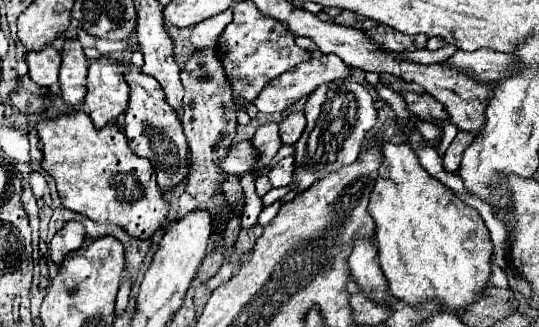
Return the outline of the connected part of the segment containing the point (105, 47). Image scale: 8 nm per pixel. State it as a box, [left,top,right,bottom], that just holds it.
[96,36,136,56]

